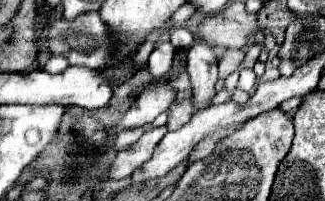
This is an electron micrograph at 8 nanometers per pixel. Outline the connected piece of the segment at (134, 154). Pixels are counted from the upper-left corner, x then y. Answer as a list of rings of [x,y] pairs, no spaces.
[[[154,127],[154,129],[146,131],[134,145],[122,149],[116,155],[116,163],[114,163],[108,179],[116,181],[116,179],[130,177],[130,173],[134,173],[134,169],[138,169],[138,165],[142,165],[146,159],[152,157],[154,147],[162,141],[164,135],[166,135],[166,127]]]

